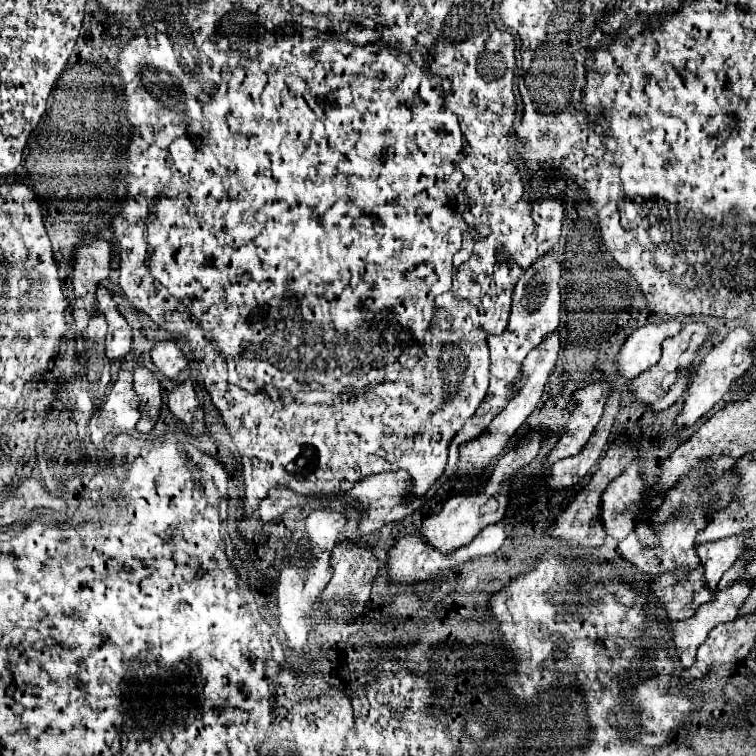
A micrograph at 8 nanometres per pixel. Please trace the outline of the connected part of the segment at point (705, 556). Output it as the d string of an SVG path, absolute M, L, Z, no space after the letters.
M749 531L737 533L735 537L723 537L723 541L707 541L707 545L699 545L699 559L705 567L705 579L709 589L715 589L723 573L733 565L733 561L745 553Z

